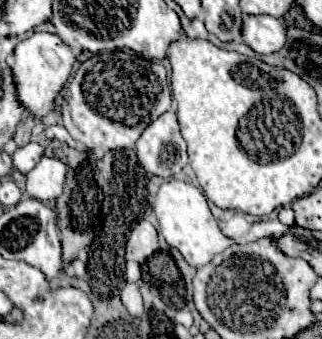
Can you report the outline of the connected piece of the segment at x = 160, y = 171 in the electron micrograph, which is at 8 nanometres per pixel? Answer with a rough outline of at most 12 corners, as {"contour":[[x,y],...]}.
{"contour":[[175,111],[135,145],[137,161],[169,179],[187,163]]}

